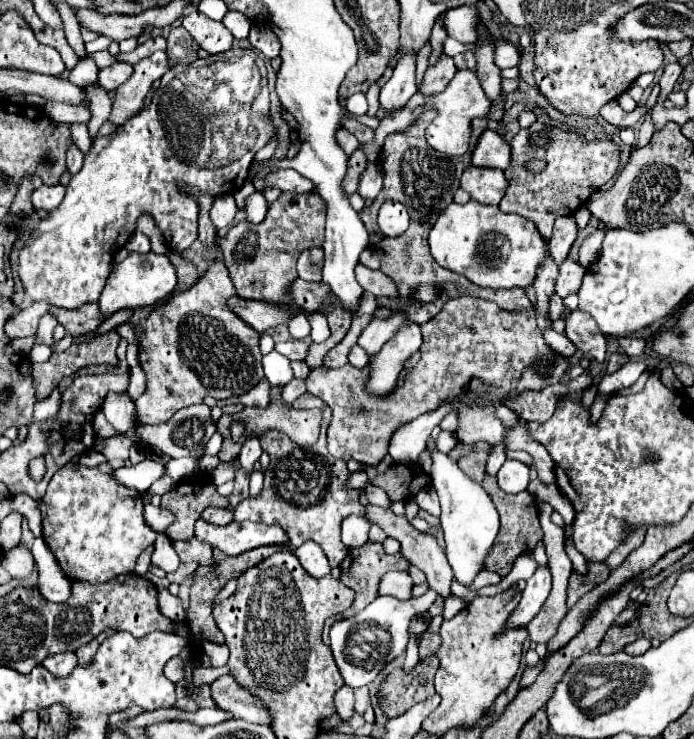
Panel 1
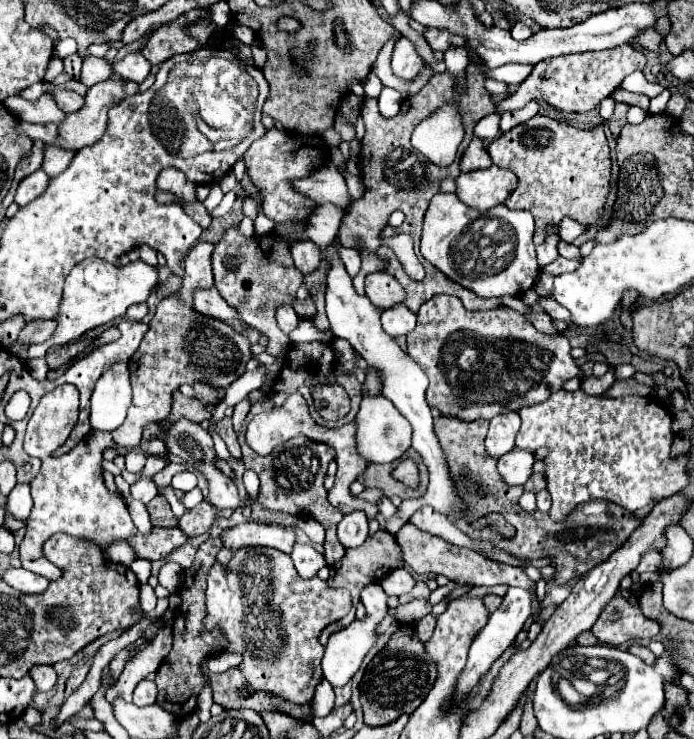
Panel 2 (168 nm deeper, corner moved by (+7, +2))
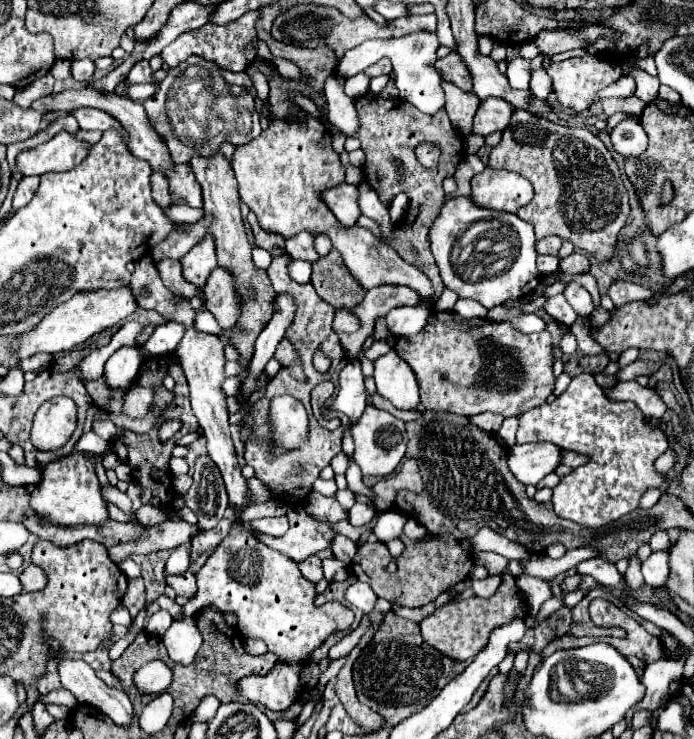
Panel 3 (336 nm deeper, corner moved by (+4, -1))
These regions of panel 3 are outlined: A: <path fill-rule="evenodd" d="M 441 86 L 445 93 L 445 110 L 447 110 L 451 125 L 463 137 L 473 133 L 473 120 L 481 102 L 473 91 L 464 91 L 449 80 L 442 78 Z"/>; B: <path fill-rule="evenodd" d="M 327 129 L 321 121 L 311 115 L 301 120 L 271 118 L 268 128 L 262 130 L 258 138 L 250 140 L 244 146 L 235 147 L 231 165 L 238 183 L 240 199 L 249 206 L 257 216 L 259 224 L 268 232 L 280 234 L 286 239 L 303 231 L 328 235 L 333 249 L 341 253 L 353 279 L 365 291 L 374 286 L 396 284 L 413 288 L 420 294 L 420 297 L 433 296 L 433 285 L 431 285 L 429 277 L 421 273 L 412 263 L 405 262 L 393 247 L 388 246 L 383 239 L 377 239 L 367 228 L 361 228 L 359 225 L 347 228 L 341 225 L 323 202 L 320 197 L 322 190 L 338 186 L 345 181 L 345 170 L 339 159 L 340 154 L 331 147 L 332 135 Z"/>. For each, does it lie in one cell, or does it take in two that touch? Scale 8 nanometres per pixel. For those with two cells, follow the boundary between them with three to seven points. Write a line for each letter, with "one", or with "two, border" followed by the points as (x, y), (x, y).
A: one
B: one

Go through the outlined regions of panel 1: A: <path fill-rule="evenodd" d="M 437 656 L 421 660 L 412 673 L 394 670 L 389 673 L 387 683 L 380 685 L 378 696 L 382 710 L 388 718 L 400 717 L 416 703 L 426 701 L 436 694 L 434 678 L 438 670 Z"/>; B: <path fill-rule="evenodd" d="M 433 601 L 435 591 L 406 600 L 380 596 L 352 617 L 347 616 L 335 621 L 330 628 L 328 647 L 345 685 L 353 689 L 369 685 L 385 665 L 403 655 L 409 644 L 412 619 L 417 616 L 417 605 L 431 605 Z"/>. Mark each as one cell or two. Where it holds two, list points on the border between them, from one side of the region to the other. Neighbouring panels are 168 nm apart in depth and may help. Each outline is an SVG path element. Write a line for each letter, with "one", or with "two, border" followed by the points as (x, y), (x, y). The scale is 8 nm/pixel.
A: one
B: one

